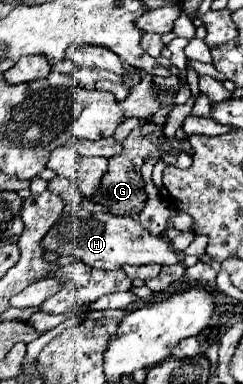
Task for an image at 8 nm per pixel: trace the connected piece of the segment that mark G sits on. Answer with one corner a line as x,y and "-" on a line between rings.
119,153
109,157
109,171
91,195
93,203
101,203
115,217
137,217
145,207
147,193
141,177
143,157
135,153

